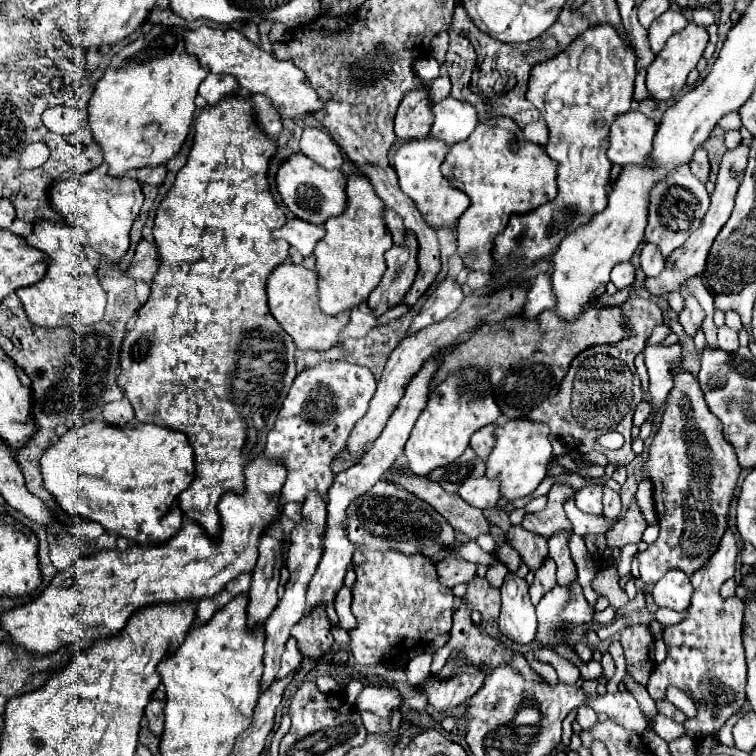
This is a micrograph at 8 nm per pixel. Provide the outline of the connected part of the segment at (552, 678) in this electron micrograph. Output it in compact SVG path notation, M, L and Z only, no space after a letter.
M529 651L525 653L526 659L528 659L528 663L536 673L542 676L549 684L555 686L558 682L557 673L554 668L547 663L542 663L537 660L534 656L533 651Z

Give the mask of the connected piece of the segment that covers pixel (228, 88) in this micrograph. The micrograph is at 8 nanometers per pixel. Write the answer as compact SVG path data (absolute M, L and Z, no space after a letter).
M210 73L202 83L200 83L200 89L198 93L210 103L210 105L216 105L220 103L224 97L232 97L236 91L238 91L240 85L236 85L236 79L234 75L214 75Z

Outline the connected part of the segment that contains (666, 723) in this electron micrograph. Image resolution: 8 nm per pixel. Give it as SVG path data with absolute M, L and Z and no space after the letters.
M658 713L656 719L652 721L652 727L654 727L654 731L656 731L664 741L672 741L672 739L676 739L676 737L686 735L682 723L676 723L676 721L660 715L660 713Z

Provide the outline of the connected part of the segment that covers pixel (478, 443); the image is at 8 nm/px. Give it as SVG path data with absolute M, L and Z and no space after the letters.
M498 423L486 425L486 427L482 427L480 431L476 431L476 433L472 435L472 439L470 439L470 447L472 447L482 459L488 457L488 453L492 451L492 447L494 447L494 443L496 443L496 437L494 437L496 427L498 427Z

